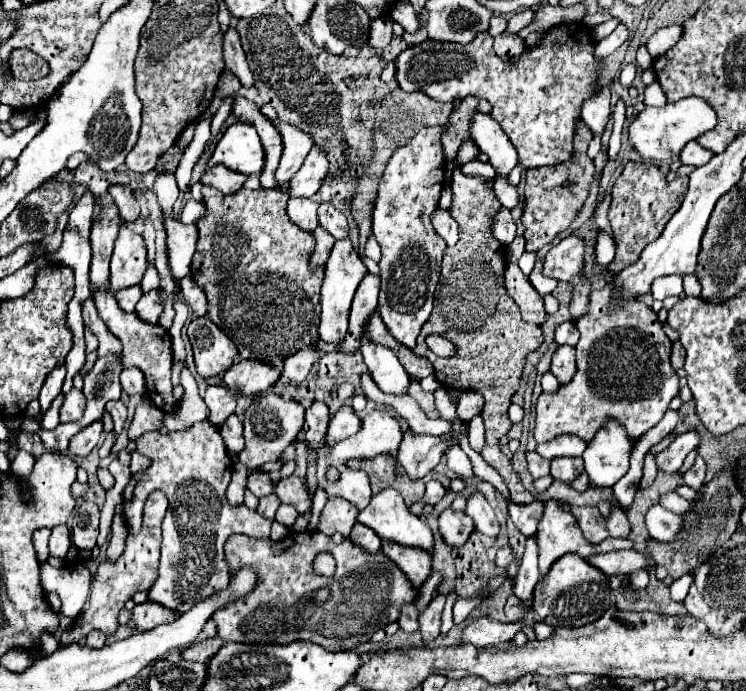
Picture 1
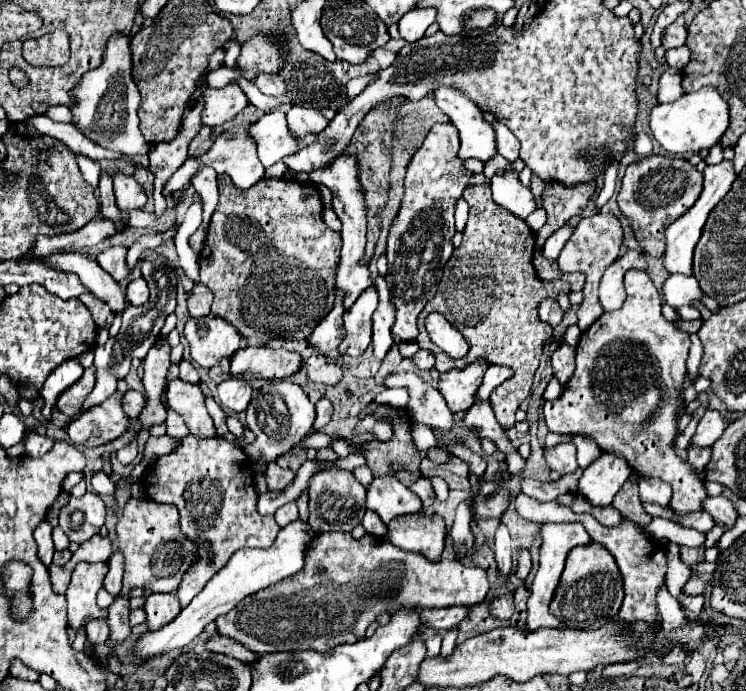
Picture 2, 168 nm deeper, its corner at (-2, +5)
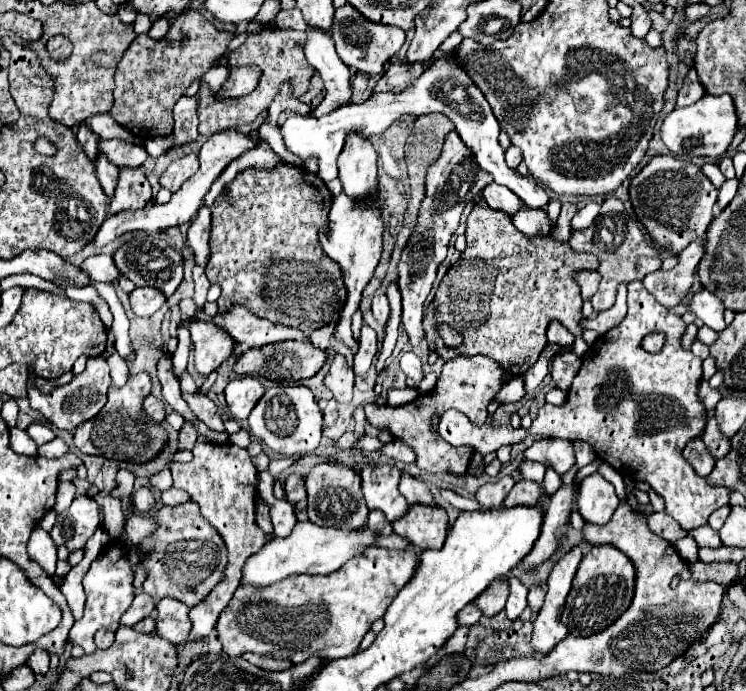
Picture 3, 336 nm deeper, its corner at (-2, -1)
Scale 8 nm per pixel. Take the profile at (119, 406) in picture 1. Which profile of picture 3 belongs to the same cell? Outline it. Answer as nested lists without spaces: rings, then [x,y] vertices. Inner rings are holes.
[[[147,396],[145,398],[145,412],[149,418],[153,418],[155,422],[163,422],[167,412],[165,412],[165,402],[155,398],[155,396]]]

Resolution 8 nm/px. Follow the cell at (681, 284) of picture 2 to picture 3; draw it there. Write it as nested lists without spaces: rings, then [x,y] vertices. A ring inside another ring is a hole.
[[[701,290],[697,294],[691,296],[691,302],[689,302],[689,310],[697,314],[697,318],[703,320],[705,326],[713,328],[715,332],[721,332],[725,324],[723,320],[723,312],[725,312],[725,306],[719,298],[715,298],[711,292],[707,290]]]

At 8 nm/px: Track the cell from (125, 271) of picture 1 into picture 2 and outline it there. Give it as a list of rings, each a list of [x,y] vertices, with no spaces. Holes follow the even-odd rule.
[[[111,246],[111,248],[105,248],[99,256],[97,256],[97,262],[99,266],[109,272],[113,276],[113,280],[121,282],[125,280],[131,270],[127,266],[127,248],[125,246]]]

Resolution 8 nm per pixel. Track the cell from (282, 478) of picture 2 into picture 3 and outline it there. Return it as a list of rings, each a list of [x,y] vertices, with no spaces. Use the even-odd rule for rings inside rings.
[[[291,474],[285,482],[285,492],[287,492],[287,500],[291,504],[297,504],[301,500],[307,498],[307,490],[305,490],[305,480],[299,474]]]

